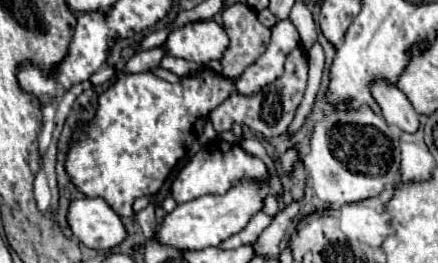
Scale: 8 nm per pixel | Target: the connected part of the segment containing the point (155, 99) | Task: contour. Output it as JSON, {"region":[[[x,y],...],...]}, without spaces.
{"region":[[[289,20],[273,28],[267,52],[245,70],[239,80],[229,80],[203,68],[203,74],[169,84],[153,72],[119,74],[99,96],[95,120],[75,134],[75,144],[67,156],[67,174],[77,190],[89,198],[103,198],[121,218],[133,218],[133,202],[139,196],[155,194],[179,158],[187,152],[191,134],[199,134],[205,118],[231,94],[253,94],[273,82],[283,72],[287,52],[299,46],[299,32]]]}

